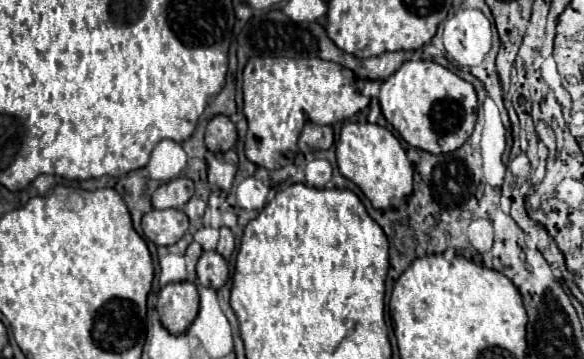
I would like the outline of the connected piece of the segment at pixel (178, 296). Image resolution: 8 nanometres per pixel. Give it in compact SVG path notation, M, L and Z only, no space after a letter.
M169 282L157 298L157 312L171 334L185 332L199 310L199 292L193 282Z

